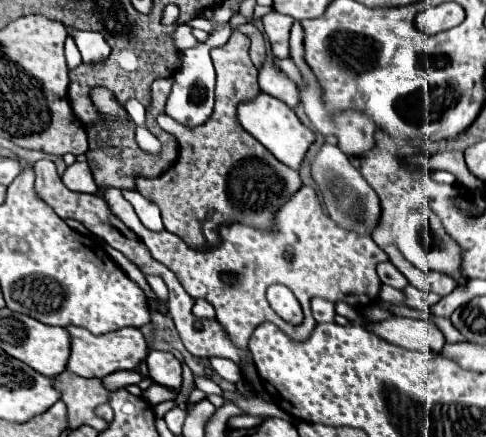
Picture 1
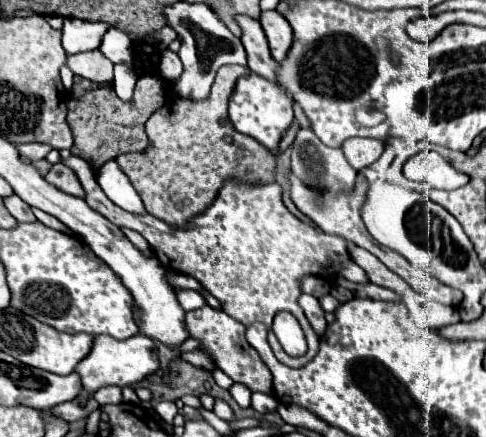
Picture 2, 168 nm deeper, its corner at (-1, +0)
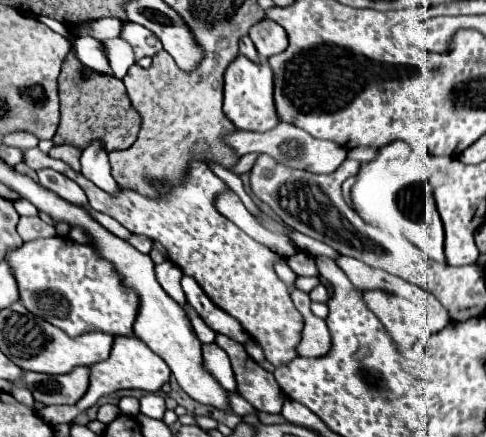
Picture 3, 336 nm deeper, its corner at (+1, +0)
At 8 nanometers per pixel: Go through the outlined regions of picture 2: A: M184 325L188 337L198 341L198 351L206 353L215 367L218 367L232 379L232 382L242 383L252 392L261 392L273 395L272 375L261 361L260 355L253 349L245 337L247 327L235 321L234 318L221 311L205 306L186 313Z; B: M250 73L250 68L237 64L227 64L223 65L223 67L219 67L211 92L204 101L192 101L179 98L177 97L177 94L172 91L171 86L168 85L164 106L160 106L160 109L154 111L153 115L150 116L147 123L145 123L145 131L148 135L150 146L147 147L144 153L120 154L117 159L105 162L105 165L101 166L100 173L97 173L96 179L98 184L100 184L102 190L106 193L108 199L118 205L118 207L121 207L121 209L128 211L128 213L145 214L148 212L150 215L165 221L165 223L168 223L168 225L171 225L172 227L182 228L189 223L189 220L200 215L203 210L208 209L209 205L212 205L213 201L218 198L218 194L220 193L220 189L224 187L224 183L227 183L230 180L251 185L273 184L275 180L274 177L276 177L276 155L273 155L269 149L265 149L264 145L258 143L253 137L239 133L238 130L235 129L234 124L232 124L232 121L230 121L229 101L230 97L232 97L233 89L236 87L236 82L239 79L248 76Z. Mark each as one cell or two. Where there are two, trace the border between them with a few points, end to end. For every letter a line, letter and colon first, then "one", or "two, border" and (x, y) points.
A: one
B: two, border (115, 160), (115, 163), (139, 195), (146, 211)

